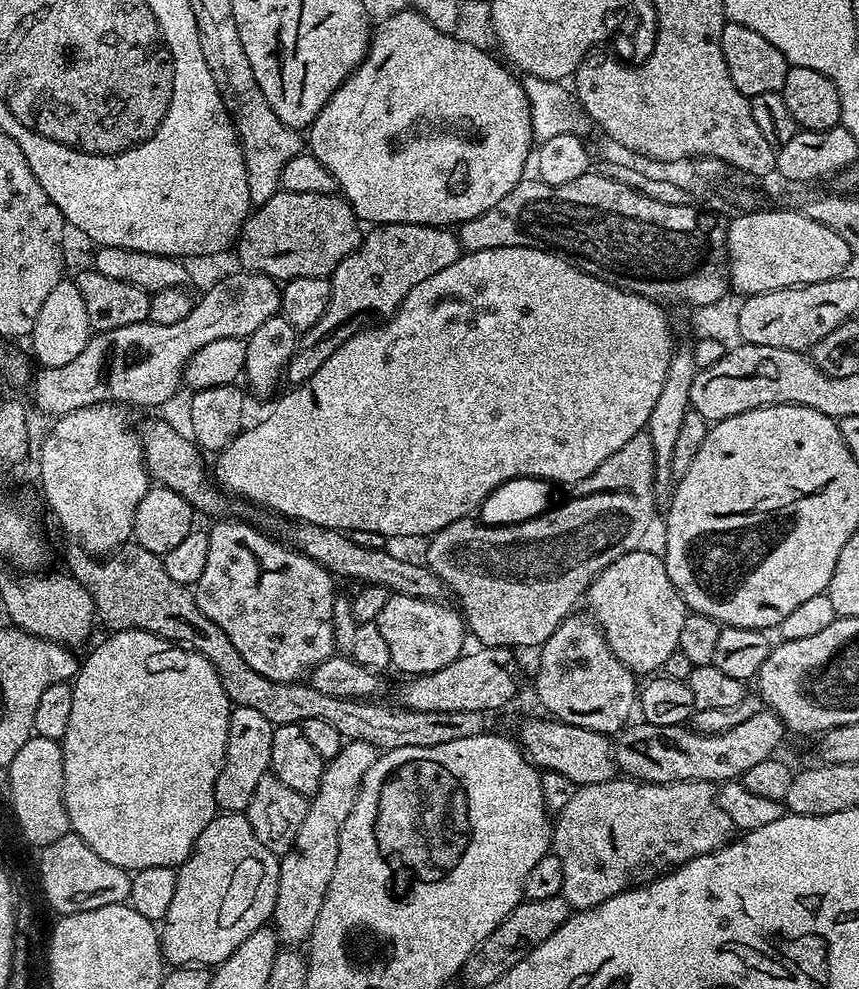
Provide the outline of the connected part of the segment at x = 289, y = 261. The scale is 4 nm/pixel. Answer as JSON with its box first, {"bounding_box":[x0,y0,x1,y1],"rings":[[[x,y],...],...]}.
{"bounding_box":[234,190,362,282],"rings":[[[277,190],[267,202],[259,205],[252,217],[240,226],[240,234],[234,245],[234,253],[240,259],[239,267],[250,272],[261,272],[277,282],[294,278],[331,277],[332,271],[360,245],[362,221],[347,200],[340,194],[294,194]]]}

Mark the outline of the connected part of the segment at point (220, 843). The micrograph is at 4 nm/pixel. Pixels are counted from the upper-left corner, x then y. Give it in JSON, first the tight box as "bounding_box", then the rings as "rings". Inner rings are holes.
{"bounding_box":[160,812,280,966],"rings":[[[220,812],[208,823],[206,830],[198,834],[192,852],[179,865],[174,886],[174,898],[170,910],[166,910],[160,933],[160,950],[165,961],[172,966],[199,964],[215,966],[221,964],[250,934],[265,927],[272,919],[274,902],[278,894],[278,870],[280,862],[277,853],[266,850],[258,842],[258,834],[250,826],[244,812]]]}

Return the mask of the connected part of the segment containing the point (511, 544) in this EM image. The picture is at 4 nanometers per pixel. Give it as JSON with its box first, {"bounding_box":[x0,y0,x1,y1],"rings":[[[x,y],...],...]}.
{"bounding_box":[426,492,654,650],"rings":[[[602,492],[584,497],[572,496],[568,498],[565,504],[559,505],[557,503],[550,507],[547,512],[517,524],[484,525],[476,518],[465,518],[458,522],[450,522],[450,526],[446,526],[427,541],[428,560],[426,559],[426,567],[444,583],[445,589],[451,595],[452,592],[456,595],[457,602],[455,601],[455,603],[462,609],[467,631],[470,633],[471,639],[473,636],[477,640],[475,642],[477,645],[486,648],[511,648],[513,650],[532,648],[532,650],[536,650],[552,637],[554,630],[558,630],[558,626],[567,616],[573,615],[575,608],[572,607],[579,600],[581,603],[585,599],[588,587],[592,585],[596,575],[602,570],[606,570],[606,566],[613,564],[622,554],[637,551],[643,545],[640,543],[643,542],[648,528],[653,527],[653,524],[654,520],[648,517],[648,500],[644,500],[644,496],[634,496],[630,492]]]}

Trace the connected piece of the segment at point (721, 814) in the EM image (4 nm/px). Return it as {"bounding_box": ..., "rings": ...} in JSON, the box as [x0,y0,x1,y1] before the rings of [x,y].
{"bounding_box":[551,778,734,910],"rings":[[[613,778],[577,787],[566,810],[555,813],[552,830],[551,851],[562,862],[562,895],[568,905],[574,910],[593,908],[606,898],[641,888],[673,868],[723,848],[733,839],[734,829],[726,810],[718,806],[716,793],[717,789],[706,780],[646,784],[631,778]]]}

